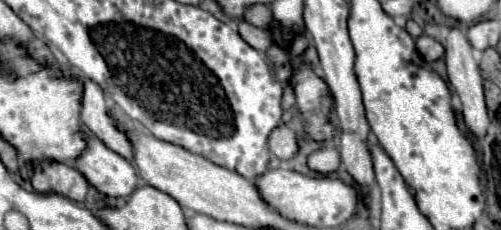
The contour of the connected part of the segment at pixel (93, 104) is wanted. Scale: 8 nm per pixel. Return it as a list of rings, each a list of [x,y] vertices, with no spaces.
[[[78,76],[78,80],[82,82],[82,108],[80,108],[80,122],[94,132],[94,136],[98,136],[110,150],[118,152],[120,156],[124,156],[126,160],[130,160],[132,152],[130,152],[130,140],[126,140],[126,134],[114,124],[114,120],[110,120],[110,116],[106,116],[106,98],[102,88],[98,88],[98,84],[94,84],[88,78]]]

